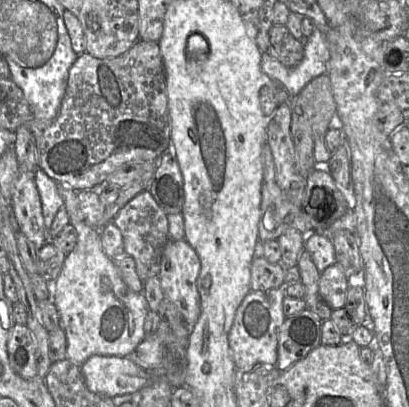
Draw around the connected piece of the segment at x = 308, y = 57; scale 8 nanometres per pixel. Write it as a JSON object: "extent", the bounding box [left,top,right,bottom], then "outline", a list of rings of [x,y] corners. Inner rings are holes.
{"extent":[261,28,330,97],"outline":[[[315,28],[307,37],[302,61],[292,68],[285,67],[268,52],[261,55],[261,70],[272,80],[281,82],[290,97],[297,96],[315,77],[327,73],[330,51],[325,31]]]}

